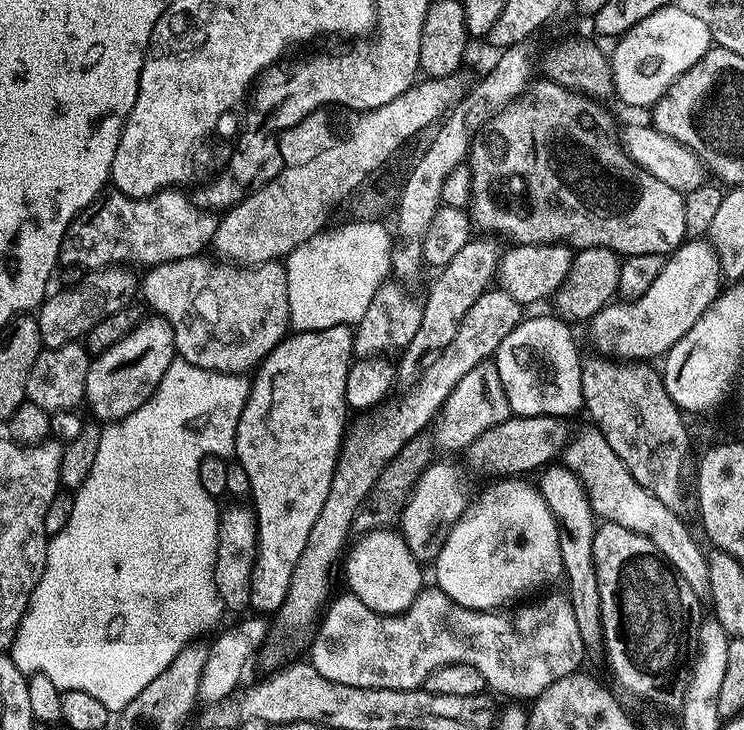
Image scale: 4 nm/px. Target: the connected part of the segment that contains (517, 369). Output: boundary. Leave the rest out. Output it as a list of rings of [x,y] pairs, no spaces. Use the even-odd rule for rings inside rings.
[[[532,316],[521,319],[517,328],[510,330],[510,334],[506,334],[506,338],[502,338],[502,342],[498,346],[494,363],[498,370],[498,378],[502,378],[502,390],[506,390],[506,398],[508,399],[508,407],[515,415],[518,416],[562,416],[572,418],[572,415],[578,413],[584,407],[584,399],[582,398],[582,355],[576,349],[576,340],[572,337],[572,332],[563,324],[563,319],[555,320],[552,316]]]

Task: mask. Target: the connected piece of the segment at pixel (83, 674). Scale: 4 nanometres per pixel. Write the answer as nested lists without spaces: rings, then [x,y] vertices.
[[[179,358],[172,361],[170,370],[166,370],[166,374],[162,374],[162,382],[158,382],[158,386],[154,390],[154,394],[142,406],[138,406],[138,410],[134,410],[134,414],[126,414],[126,418],[109,423],[107,427],[101,431],[100,441],[98,442],[98,454],[94,458],[94,466],[90,470],[90,478],[86,478],[86,482],[82,482],[82,486],[75,489],[72,496],[72,509],[70,510],[70,518],[66,522],[66,526],[62,526],[62,530],[58,530],[58,534],[51,537],[48,541],[48,549],[46,550],[46,566],[42,570],[42,578],[38,582],[38,586],[34,590],[34,594],[28,599],[28,609],[24,612],[22,622],[16,631],[16,637],[10,649],[10,659],[14,662],[14,666],[19,672],[24,673],[25,677],[33,678],[41,672],[54,687],[60,688],[61,693],[70,690],[86,690],[86,694],[91,694],[93,698],[98,698],[98,702],[102,702],[102,706],[106,706],[109,713],[119,714],[124,711],[126,706],[130,706],[130,702],[134,702],[134,698],[138,698],[138,694],[142,694],[142,690],[146,690],[146,686],[150,686],[150,682],[154,682],[154,678],[158,678],[158,674],[162,674],[162,670],[166,670],[166,666],[170,666],[170,662],[174,662],[174,658],[186,645],[193,643],[197,639],[199,632],[204,632],[207,628],[212,628],[220,620],[220,615],[225,615],[226,609],[220,601],[218,594],[218,586],[214,586],[214,562],[216,561],[216,547],[218,546],[218,526],[220,525],[221,509],[216,508],[218,504],[217,497],[206,494],[206,490],[202,490],[202,482],[198,479],[198,466],[208,456],[225,455],[224,451],[229,451],[230,446],[236,443],[236,424],[242,418],[242,410],[248,401],[248,395],[252,390],[249,377],[238,372],[211,372],[210,370],[202,370],[198,366],[194,366],[190,362]]]

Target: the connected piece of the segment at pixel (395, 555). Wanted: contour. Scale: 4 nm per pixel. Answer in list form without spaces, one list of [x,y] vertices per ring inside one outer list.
[[[379,528],[363,533],[356,545],[353,543],[347,553],[348,562],[344,574],[348,578],[347,591],[357,596],[366,607],[380,616],[398,616],[407,611],[420,596],[425,587],[421,561],[410,554],[404,537],[392,528]]]

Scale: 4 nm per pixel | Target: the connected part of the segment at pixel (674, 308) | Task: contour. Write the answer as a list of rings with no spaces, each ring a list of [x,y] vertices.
[[[688,238],[684,243],[665,259],[662,274],[654,278],[650,290],[642,294],[637,300],[612,302],[603,307],[596,316],[587,321],[588,340],[597,348],[599,355],[611,358],[617,362],[652,362],[663,357],[675,344],[702,318],[702,314],[716,303],[716,297],[722,290],[720,263],[716,258],[716,251],[704,238]]]

